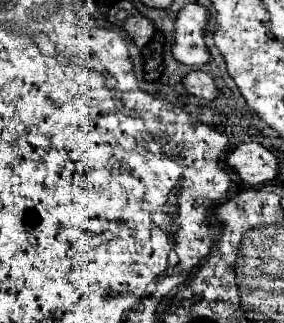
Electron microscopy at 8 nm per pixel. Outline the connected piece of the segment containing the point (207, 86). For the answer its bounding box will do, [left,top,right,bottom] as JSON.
[183,71,219,101]

